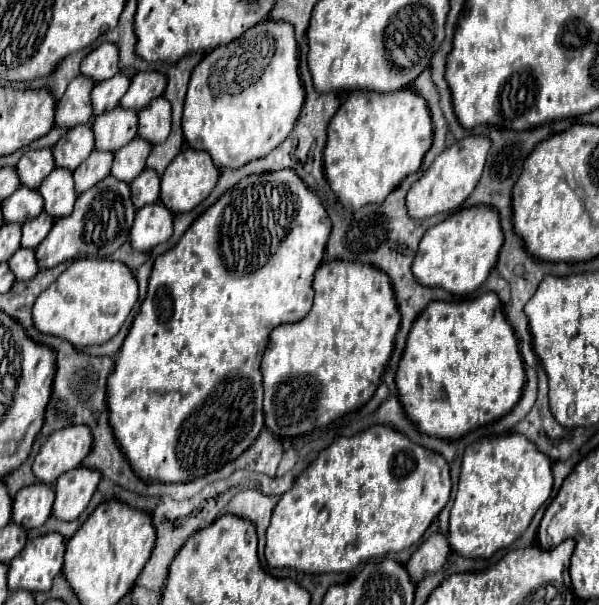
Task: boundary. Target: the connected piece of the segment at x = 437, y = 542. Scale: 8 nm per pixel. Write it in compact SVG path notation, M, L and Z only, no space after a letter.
M437 531L419 545L419 549L411 555L411 559L407 561L405 567L411 575L411 579L417 583L417 581L437 573L445 565L449 553L451 553L451 545L449 545L447 535Z

